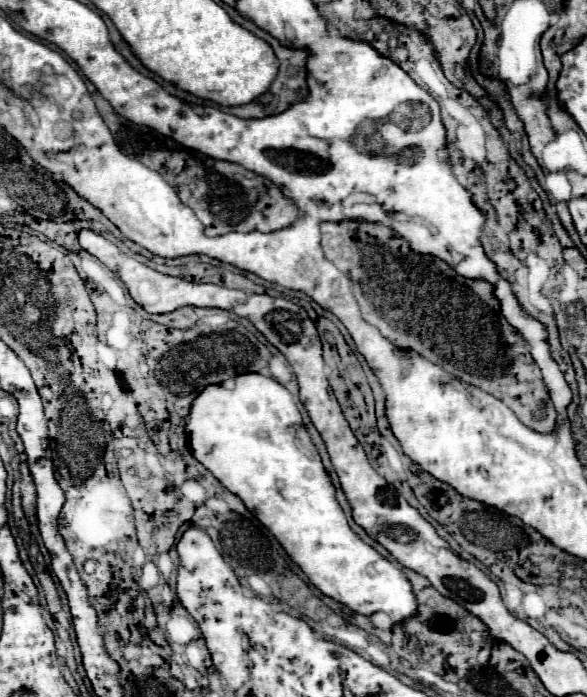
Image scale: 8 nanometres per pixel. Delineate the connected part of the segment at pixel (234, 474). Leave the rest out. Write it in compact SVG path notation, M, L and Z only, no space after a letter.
M240 374L234 378L232 388L204 388L204 392L192 402L192 410L186 418L186 434L192 456L202 462L232 494L242 498L246 508L274 534L288 556L322 594L362 616L372 616L382 610L394 620L394 624L402 624L402 620L418 616L418 600L414 600L412 584L406 580L404 572L386 560L376 548L360 540L360 536L350 528L336 498L332 478L322 464L292 394L282 384L260 374Z

